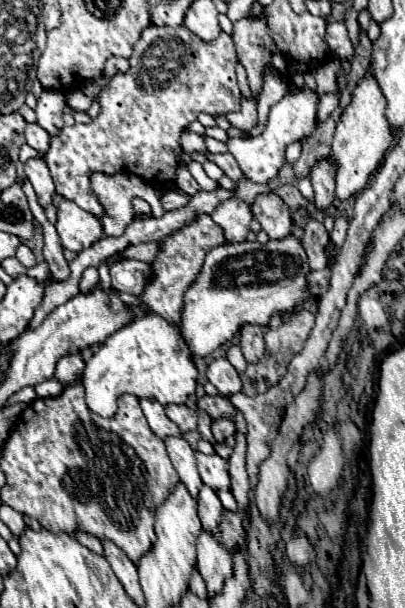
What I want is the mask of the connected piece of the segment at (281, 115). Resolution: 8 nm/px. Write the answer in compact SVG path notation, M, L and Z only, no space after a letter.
M300 89L294 95L286 95L282 97L276 105L270 107L270 119L266 123L266 129L252 139L228 139L228 151L234 155L234 159L240 165L242 175L252 181L252 183L270 183L278 171L284 165L284 151L286 145L294 143L294 141L302 141L306 135L310 135L314 131L314 123L316 123L316 105L318 105L320 97L314 91L308 89Z

